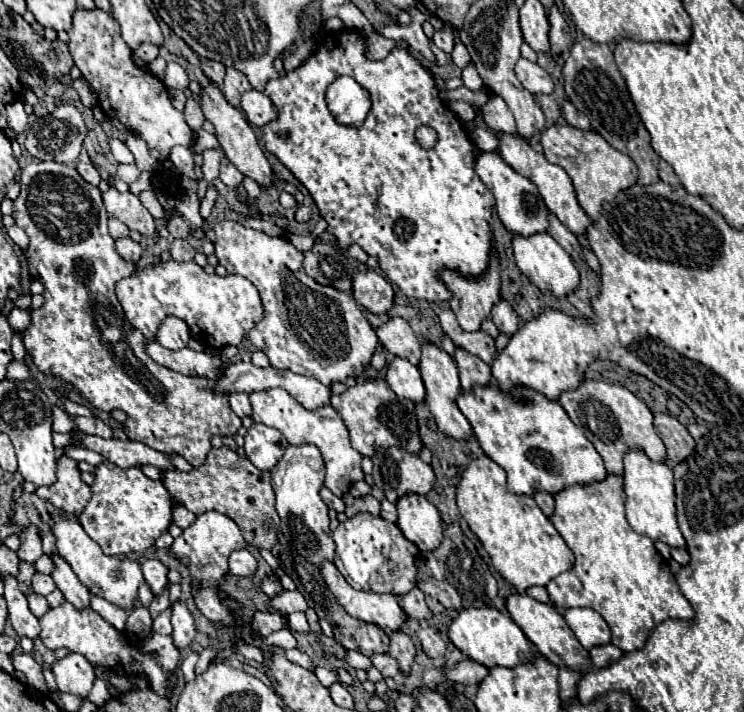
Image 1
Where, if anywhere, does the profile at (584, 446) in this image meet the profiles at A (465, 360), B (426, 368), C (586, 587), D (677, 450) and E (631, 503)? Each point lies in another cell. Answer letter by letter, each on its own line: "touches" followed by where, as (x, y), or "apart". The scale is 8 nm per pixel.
A: touches (476, 384)
B: touches (462, 413)
C: touches (581, 483)
D: apart
E: apart

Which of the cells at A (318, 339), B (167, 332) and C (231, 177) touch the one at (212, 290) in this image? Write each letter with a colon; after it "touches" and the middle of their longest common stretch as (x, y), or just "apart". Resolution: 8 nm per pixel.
A: touches (260, 299)
B: touches (177, 318)
C: apart

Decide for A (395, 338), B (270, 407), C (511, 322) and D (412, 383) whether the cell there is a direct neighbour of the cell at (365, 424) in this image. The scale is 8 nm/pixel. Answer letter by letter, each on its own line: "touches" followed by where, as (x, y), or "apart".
A: apart
B: touches (346, 429)
C: apart
D: touches (395, 393)

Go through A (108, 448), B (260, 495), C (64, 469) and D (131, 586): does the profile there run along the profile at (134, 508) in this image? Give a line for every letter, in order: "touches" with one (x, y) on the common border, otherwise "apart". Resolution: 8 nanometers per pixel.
A: touches (121, 467)
B: touches (166, 489)
C: touches (88, 501)
D: touches (99, 545)

